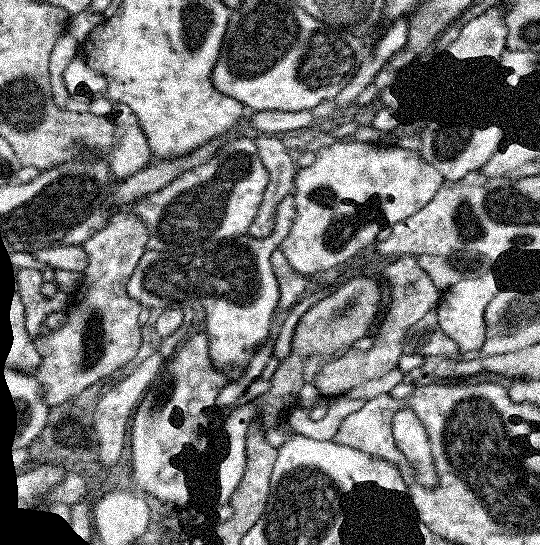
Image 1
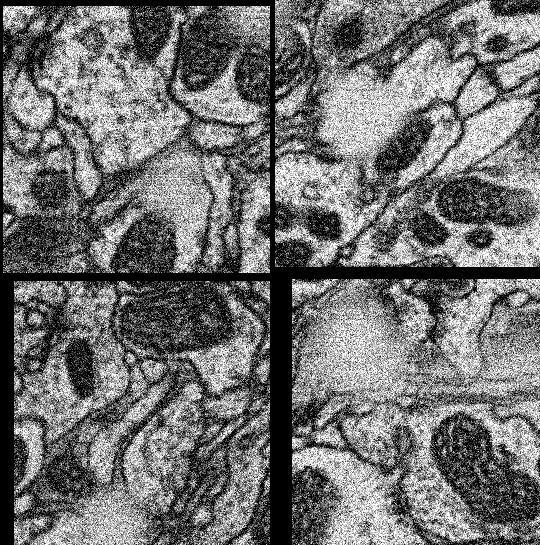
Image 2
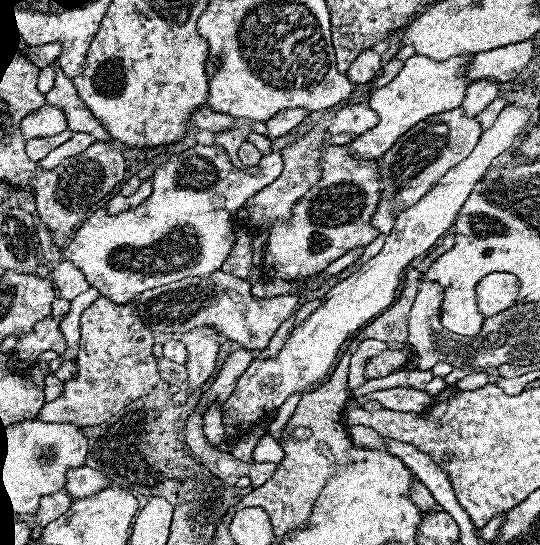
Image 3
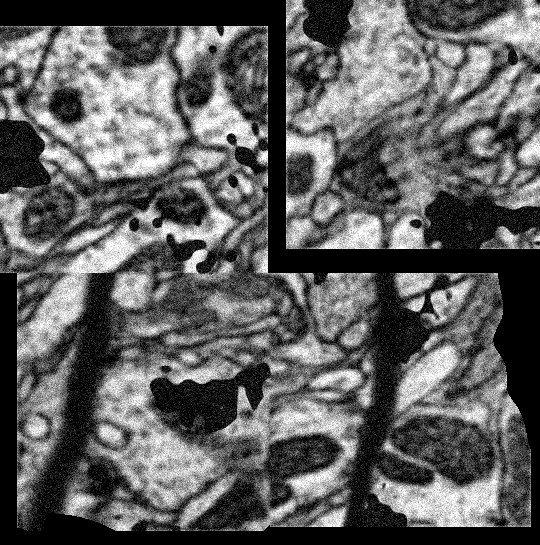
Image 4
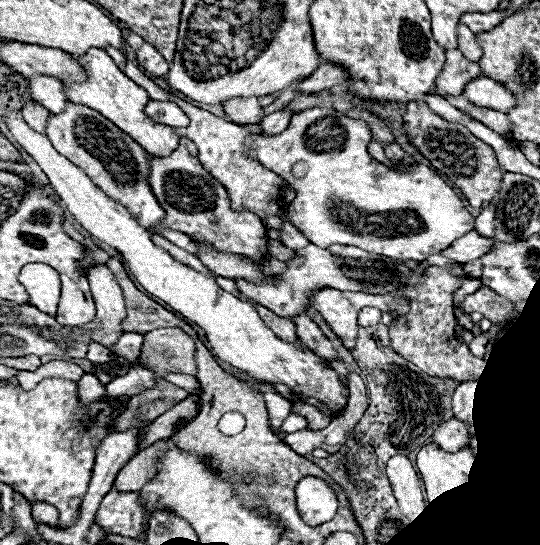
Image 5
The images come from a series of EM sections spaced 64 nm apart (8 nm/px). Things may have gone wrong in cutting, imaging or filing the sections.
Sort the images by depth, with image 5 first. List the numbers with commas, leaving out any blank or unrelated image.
5, 3, 4, 2, 1

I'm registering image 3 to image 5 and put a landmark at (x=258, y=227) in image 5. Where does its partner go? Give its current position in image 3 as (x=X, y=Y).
(x=267, y=251)

